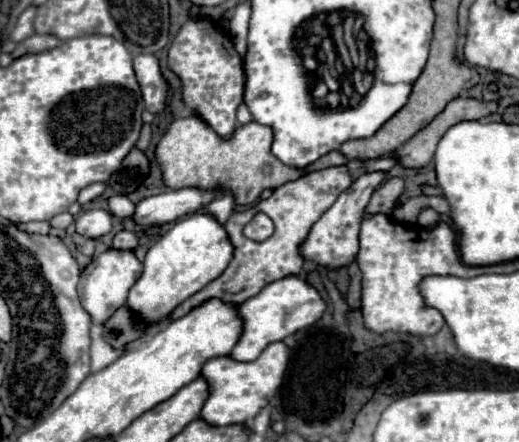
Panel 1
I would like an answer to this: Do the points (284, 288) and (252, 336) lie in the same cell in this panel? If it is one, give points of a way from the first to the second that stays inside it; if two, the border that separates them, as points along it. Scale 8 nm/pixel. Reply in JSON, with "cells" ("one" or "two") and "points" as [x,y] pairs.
{"cells":"one","points":[[277,300],[254,337]]}

